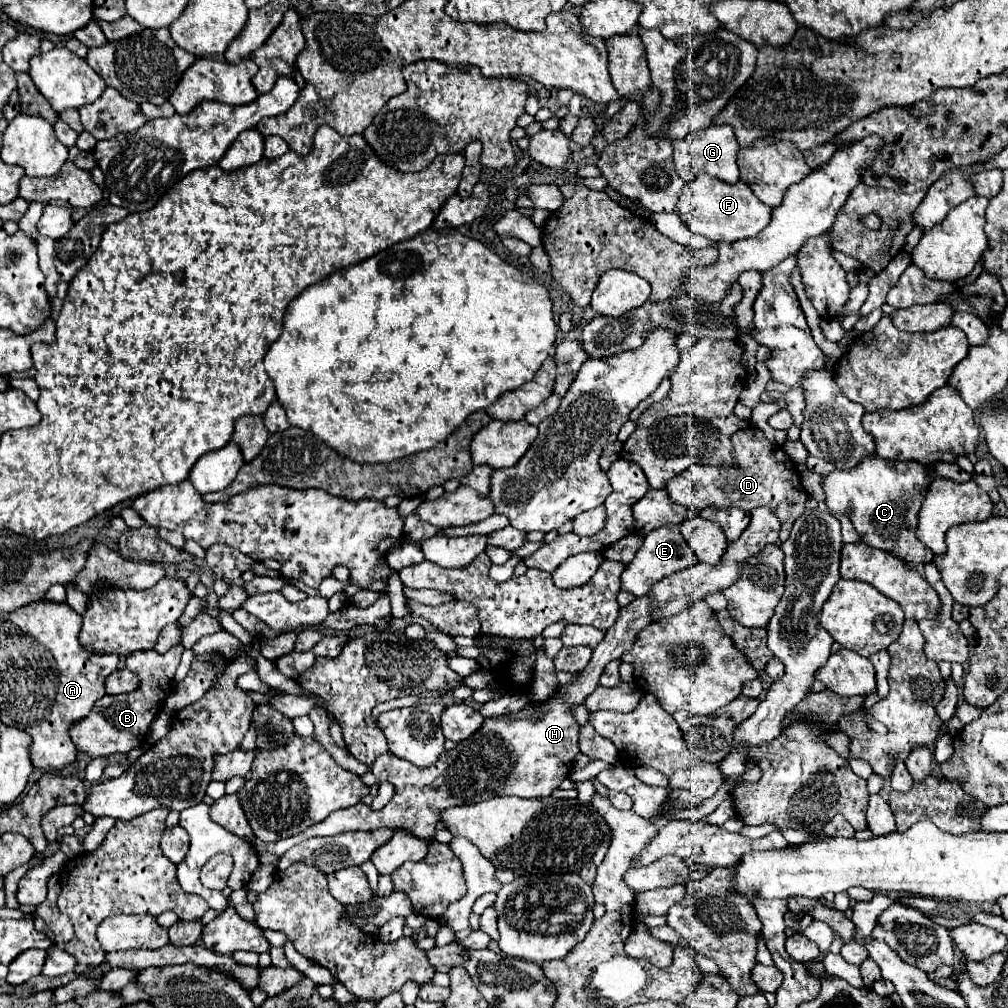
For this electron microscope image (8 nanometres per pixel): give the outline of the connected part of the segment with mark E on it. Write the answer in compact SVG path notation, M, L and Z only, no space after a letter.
M664 525L664 527L654 529L652 533L648 533L644 537L644 543L638 549L636 557L626 565L626 569L622 573L622 589L634 593L636 597L646 595L654 583L658 583L660 579L664 579L664 577L668 577L680 569L694 565L696 561L698 559L692 553L690 545L686 545L682 533L680 533L680 527L678 525Z

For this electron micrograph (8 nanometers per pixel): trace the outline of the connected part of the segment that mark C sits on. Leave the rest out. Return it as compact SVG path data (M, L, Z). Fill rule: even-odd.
M870 455L864 457L854 469L838 471L834 469L822 483L826 493L826 505L832 513L844 513L846 507L852 507L852 525L860 533L862 541L870 547L894 553L894 557L912 563L924 565L934 559L930 549L918 545L916 527L918 513L926 495L926 489L932 481L930 467L916 461L886 461L884 457Z

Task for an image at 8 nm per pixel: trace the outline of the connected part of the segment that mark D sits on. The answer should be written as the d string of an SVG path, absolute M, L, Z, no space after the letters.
M744 427L732 435L732 455L734 467L710 467L710 465L692 465L684 473L672 477L666 485L670 499L688 509L706 509L706 507L740 507L752 511L756 507L768 507L780 517L782 523L782 541L790 537L790 525L804 513L808 493L802 487L800 473L796 465L786 457L780 445L768 441L758 427Z

